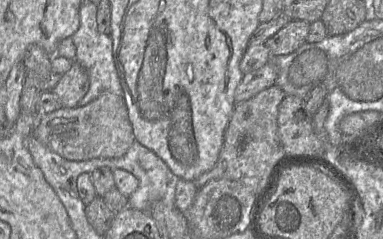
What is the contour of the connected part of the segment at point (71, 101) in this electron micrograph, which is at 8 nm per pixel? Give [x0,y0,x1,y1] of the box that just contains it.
[52,61,89,108]

